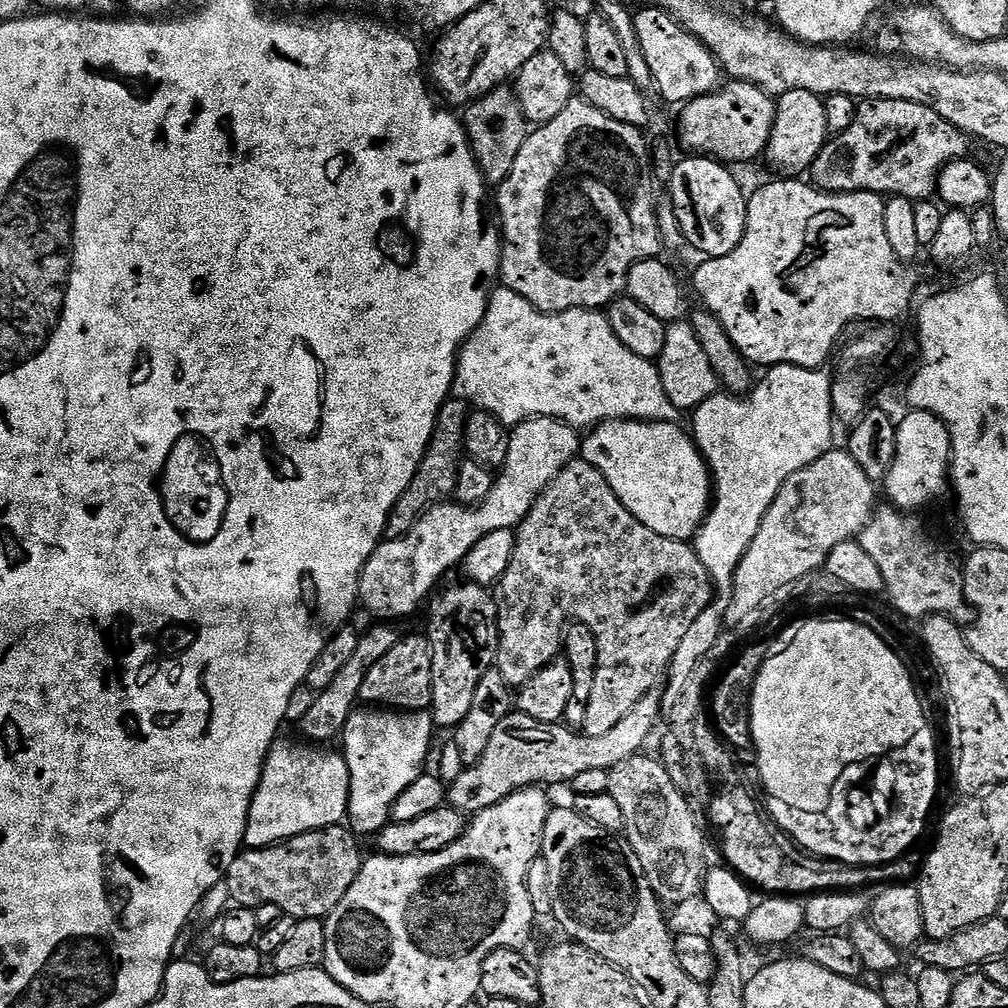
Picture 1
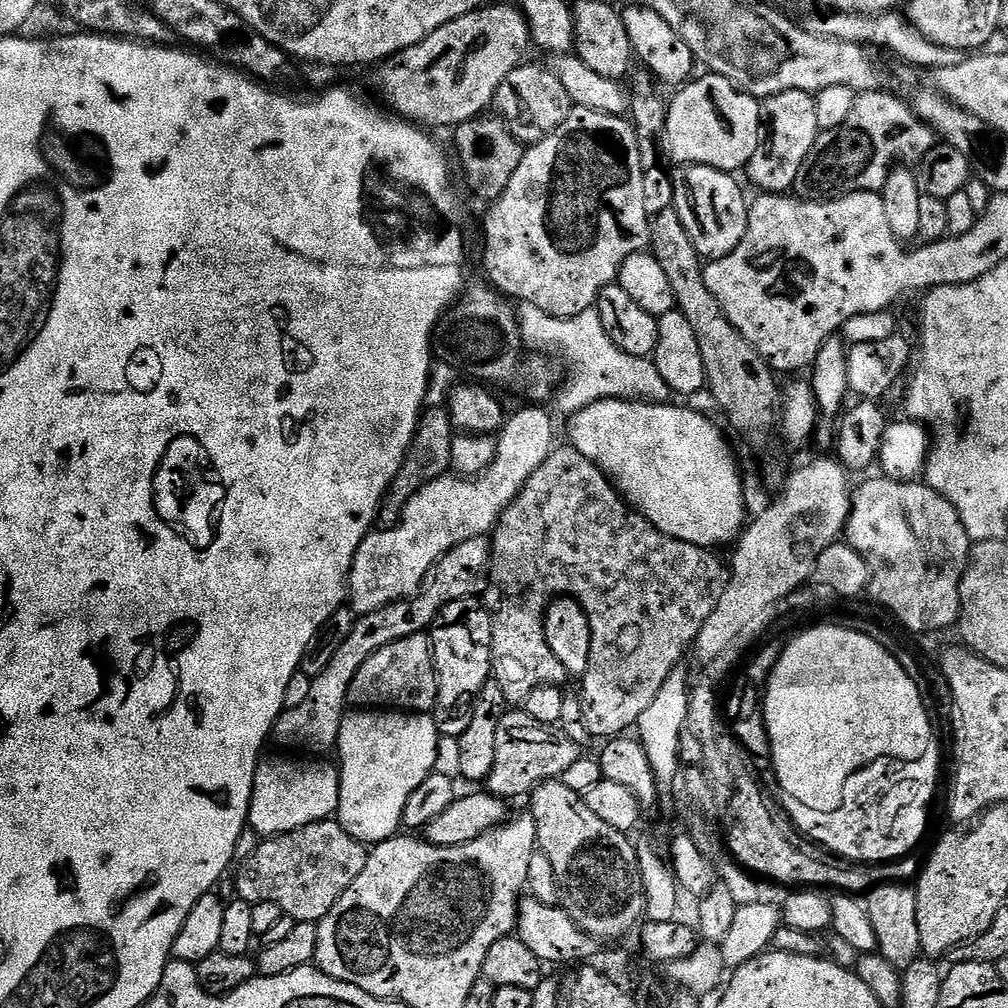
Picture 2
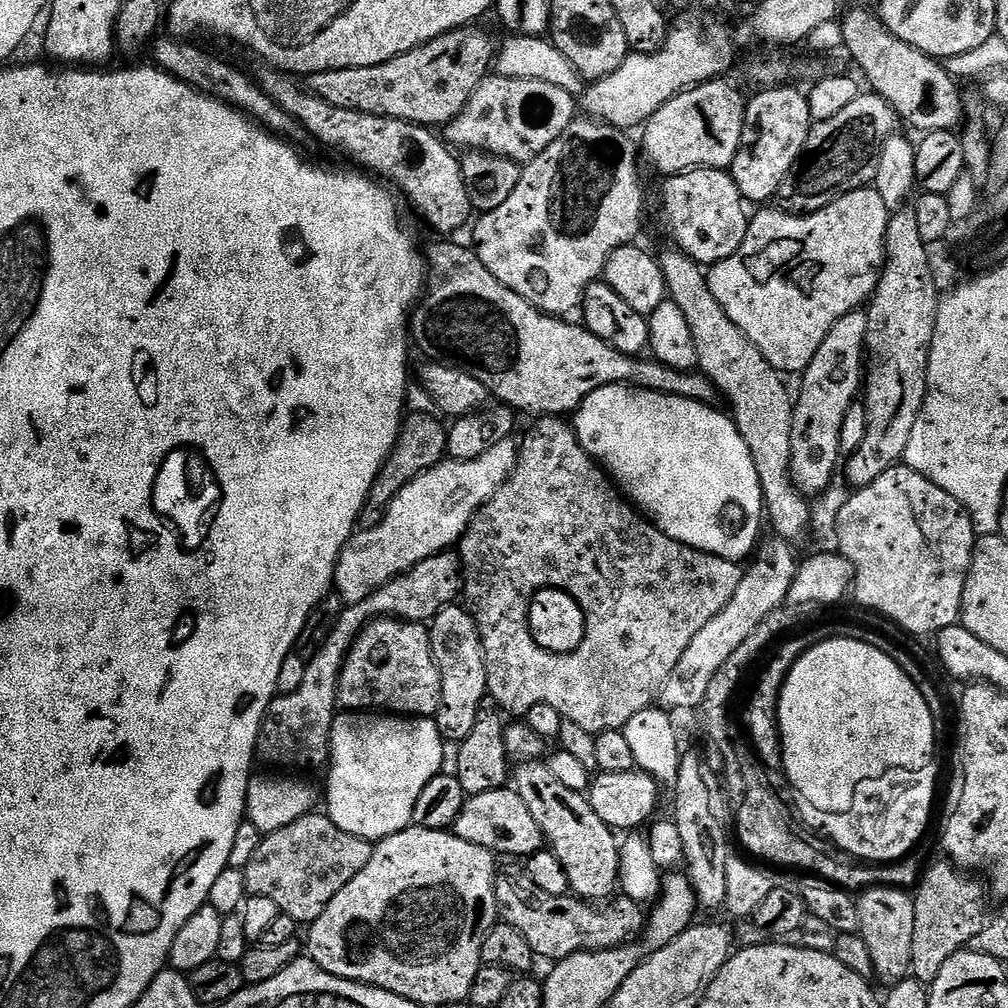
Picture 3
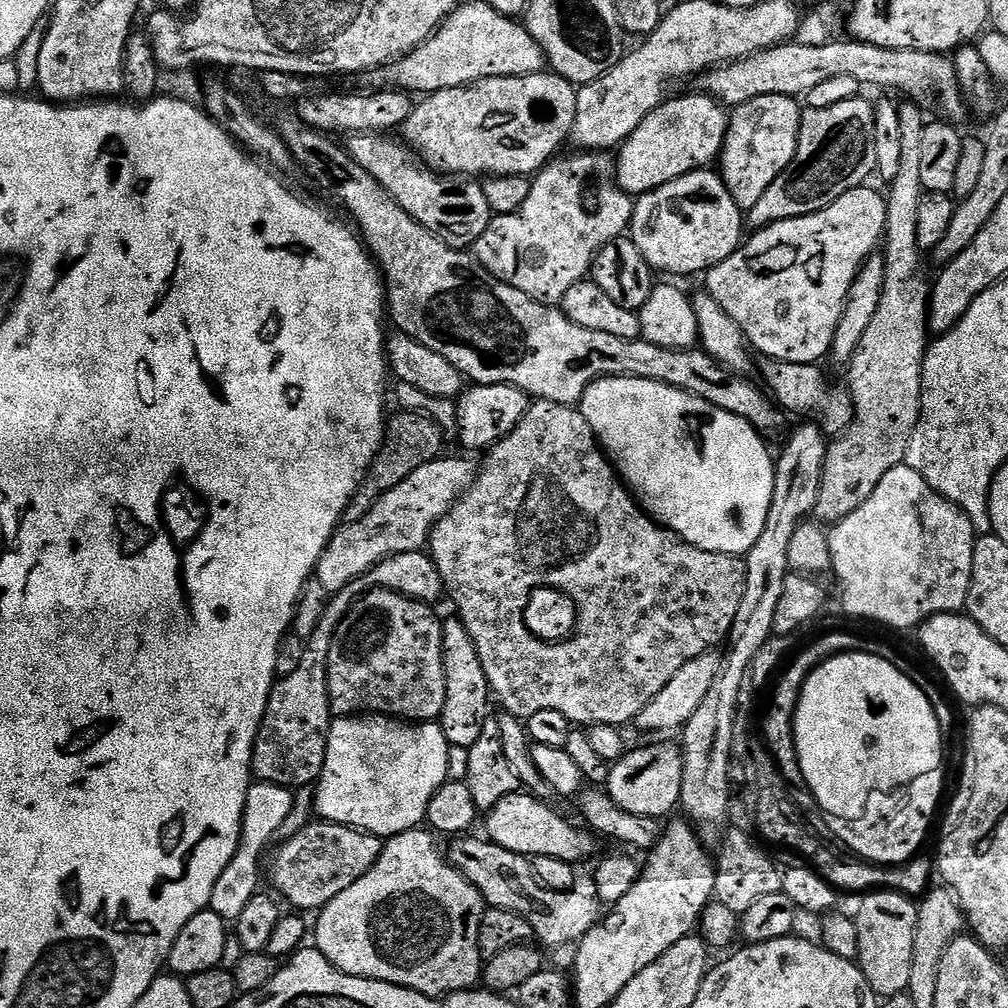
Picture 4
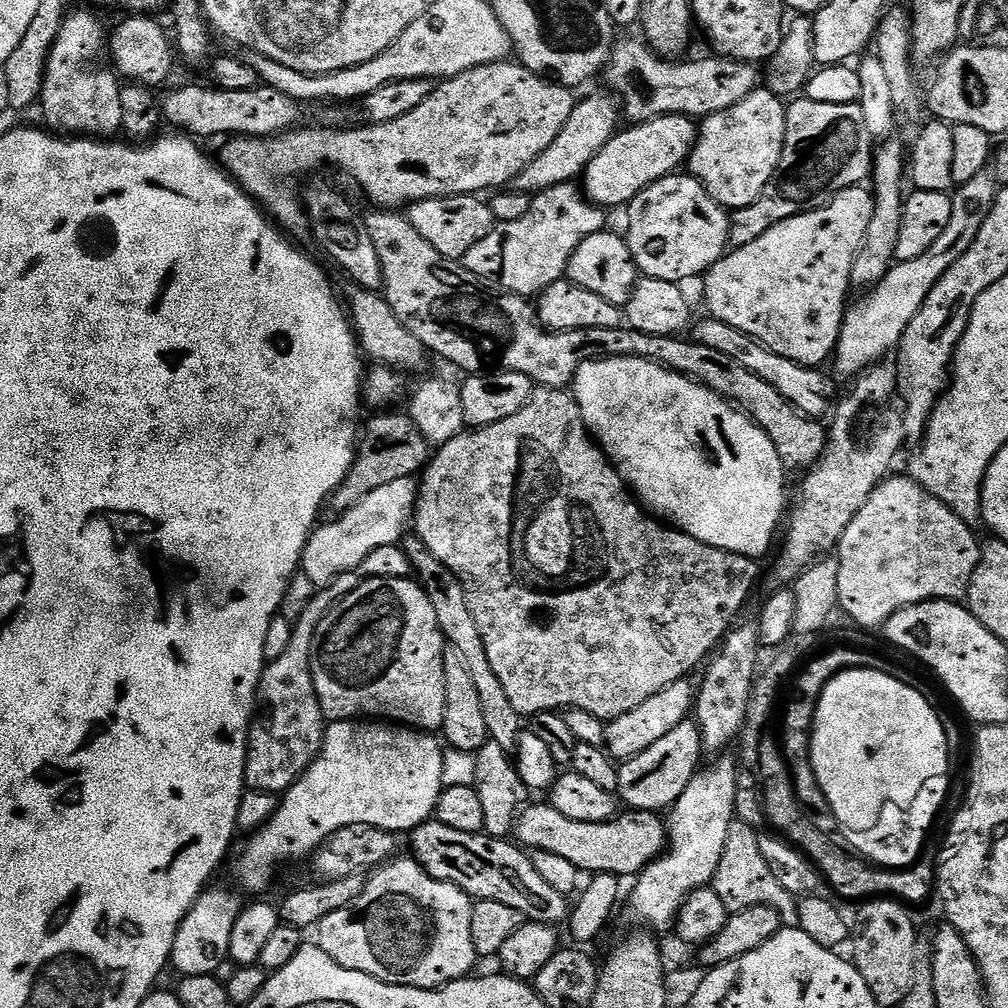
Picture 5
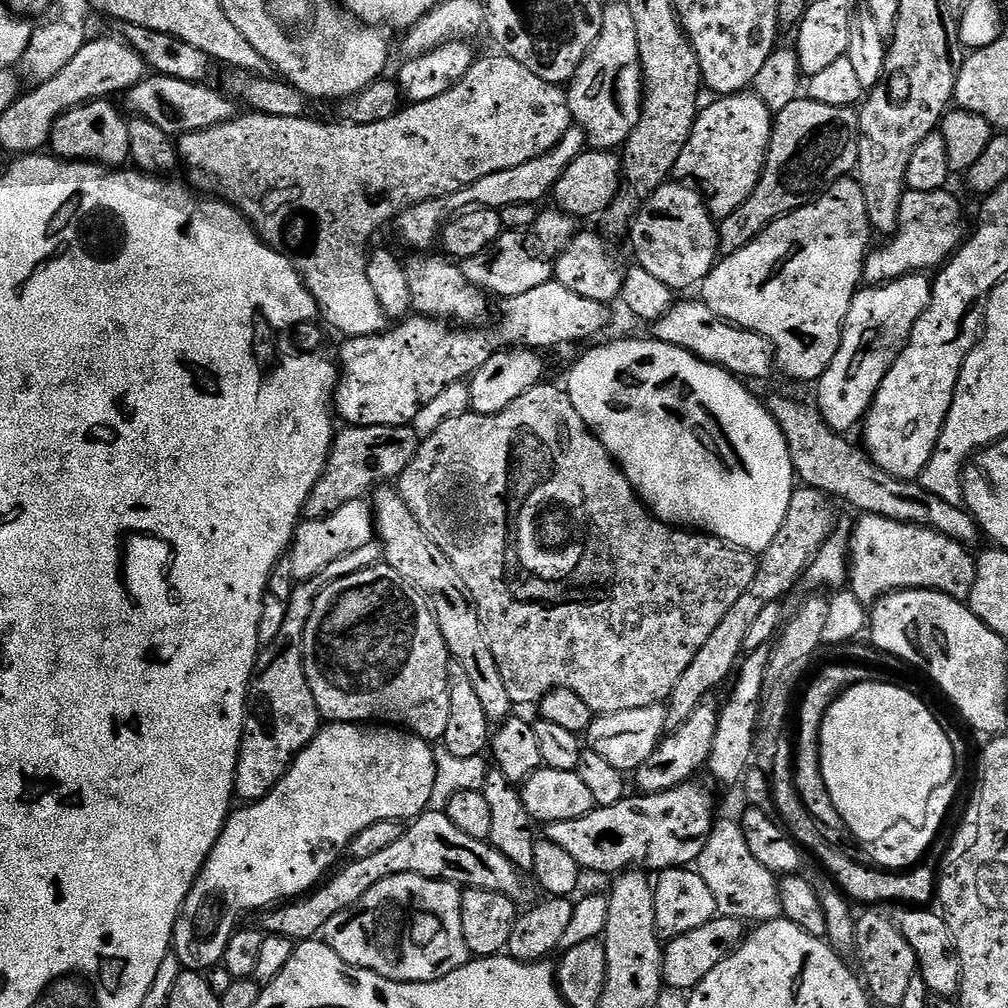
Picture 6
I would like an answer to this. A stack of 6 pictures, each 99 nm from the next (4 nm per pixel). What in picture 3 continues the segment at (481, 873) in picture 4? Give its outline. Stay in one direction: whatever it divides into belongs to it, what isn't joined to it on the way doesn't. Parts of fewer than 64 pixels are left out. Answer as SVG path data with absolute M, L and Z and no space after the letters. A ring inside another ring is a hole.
M520 870L520 872L501 871L496 877L496 900L503 919L510 926L514 926L518 930L518 934L522 934L522 938L526 938L526 942L530 942L533 957L545 956L548 962L564 960L575 952L610 950L635 941L646 928L646 912L643 912L645 909L628 896L621 895L619 899L616 908L591 908L588 905L591 903L587 899L577 898L572 894L555 896L546 894L546 890L538 890L538 886L534 886L534 882L524 870Z

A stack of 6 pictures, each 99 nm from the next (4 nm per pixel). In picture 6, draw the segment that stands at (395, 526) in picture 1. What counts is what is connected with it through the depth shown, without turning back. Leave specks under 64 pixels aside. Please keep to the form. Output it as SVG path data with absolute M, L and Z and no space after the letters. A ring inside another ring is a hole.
M407 424L402 426L344 426L333 435L332 449L328 455L328 461L324 467L324 472L318 478L314 490L310 490L310 498L306 498L306 506L302 513L304 520L321 520L334 510L342 510L346 502L363 500L377 486L387 485L395 481L410 466L414 454L420 449L421 437Z

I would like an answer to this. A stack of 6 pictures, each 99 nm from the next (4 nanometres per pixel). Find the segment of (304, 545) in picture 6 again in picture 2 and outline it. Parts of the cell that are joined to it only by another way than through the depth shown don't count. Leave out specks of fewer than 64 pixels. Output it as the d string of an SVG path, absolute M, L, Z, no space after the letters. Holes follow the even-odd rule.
M524 406L516 413L509 415L504 421L503 428L498 433L496 445L498 454L490 466L475 478L461 478L455 474L439 476L434 482L422 486L414 498L406 506L400 521L392 528L373 530L358 546L358 554L354 554L352 573L348 576L348 587L346 589L346 604L357 617L370 614L374 610L382 610L399 600L406 600L414 596L423 586L424 579L432 573L432 568L445 556L454 546L466 542L475 536L488 536L495 529L500 516L511 504L516 501L516 495L526 486L526 482L546 462L546 458L553 452L557 443L556 432L552 429L552 420L548 417L547 407Z

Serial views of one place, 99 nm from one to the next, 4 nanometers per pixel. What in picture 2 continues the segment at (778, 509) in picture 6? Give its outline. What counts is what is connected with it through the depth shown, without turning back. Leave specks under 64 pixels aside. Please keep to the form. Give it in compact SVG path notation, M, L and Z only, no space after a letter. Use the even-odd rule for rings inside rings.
M639 400L594 402L581 412L575 412L567 421L567 443L576 448L582 458L590 458L590 462L616 485L625 501L655 528L662 530L662 534L709 550L719 549L719 544L735 545L749 519L744 509L744 484L740 481L736 456L714 421L692 408L675 408L674 404Z

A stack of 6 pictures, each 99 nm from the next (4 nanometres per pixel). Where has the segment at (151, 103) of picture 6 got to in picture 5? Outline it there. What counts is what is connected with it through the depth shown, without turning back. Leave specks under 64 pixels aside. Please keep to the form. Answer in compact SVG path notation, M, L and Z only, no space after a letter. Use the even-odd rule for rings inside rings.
M188 84L185 88L176 88L168 97L162 100L162 116L165 121L173 124L173 129L193 138L200 136L224 136L235 138L238 136L278 136L281 132L289 131L301 123L305 105L301 101L290 98L286 94L278 94L273 88L251 88L250 90L230 90L225 92L219 86L203 88L200 84Z

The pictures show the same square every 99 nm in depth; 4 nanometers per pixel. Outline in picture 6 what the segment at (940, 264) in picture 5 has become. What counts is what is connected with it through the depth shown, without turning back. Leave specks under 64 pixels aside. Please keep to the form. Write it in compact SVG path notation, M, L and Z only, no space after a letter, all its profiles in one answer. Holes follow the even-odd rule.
M912 272L886 284L864 286L857 291L844 319L838 350L815 385L815 407L819 408L824 423L835 432L848 434L867 416L878 386L882 386L882 378L886 378L890 366L894 366L914 322L918 322L931 297L932 280L922 272Z

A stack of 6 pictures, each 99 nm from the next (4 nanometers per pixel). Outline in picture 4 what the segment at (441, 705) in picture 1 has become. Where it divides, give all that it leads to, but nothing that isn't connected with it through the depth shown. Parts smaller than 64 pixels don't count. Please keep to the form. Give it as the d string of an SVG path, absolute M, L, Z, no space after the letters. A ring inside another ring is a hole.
M458 618L445 619L443 625L442 662L444 663L444 673L446 674L446 706L442 706L442 714L438 723L442 734L446 734L449 745L468 749L470 746L474 746L474 742L478 742L478 738L482 734L482 726L490 718L490 712L488 712L488 696L490 700L488 679L486 678L486 670L482 670L482 662L478 658L478 650L474 646L470 634L464 629L462 621Z

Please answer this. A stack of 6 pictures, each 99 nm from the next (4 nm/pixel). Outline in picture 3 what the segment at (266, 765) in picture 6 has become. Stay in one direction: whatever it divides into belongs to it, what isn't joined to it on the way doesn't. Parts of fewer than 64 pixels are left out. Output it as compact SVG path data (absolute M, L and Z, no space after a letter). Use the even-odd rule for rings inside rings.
M447 551L426 558L426 562L418 562L418 566L370 594L370 598L347 605L325 644L307 661L302 686L298 686L294 694L277 695L268 707L264 725L260 727L259 755L265 756L276 767L273 769L289 768L292 774L304 774L300 772L308 772L311 768L323 769L330 760L332 727L338 715L336 695L340 671L360 631L377 618L409 620L412 624L431 622L443 608L457 603L461 596L462 565L451 551Z

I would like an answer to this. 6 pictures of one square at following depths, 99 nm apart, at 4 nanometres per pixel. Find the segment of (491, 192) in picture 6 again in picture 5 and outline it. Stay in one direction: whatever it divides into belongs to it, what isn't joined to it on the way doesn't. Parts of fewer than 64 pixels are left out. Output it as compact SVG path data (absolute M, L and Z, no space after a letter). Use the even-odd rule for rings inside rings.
M611 95L608 96L588 96L581 104L579 101L573 107L570 118L564 129L558 134L558 138L554 138L551 146L540 154L530 166L526 166L526 170L522 170L516 175L515 191L535 194L559 184L573 183L577 178L583 177L584 170L591 160L599 154L602 146L606 146L606 142L610 142L610 138L616 135L618 131L616 123L619 122L620 116L622 120L622 112L617 101Z

